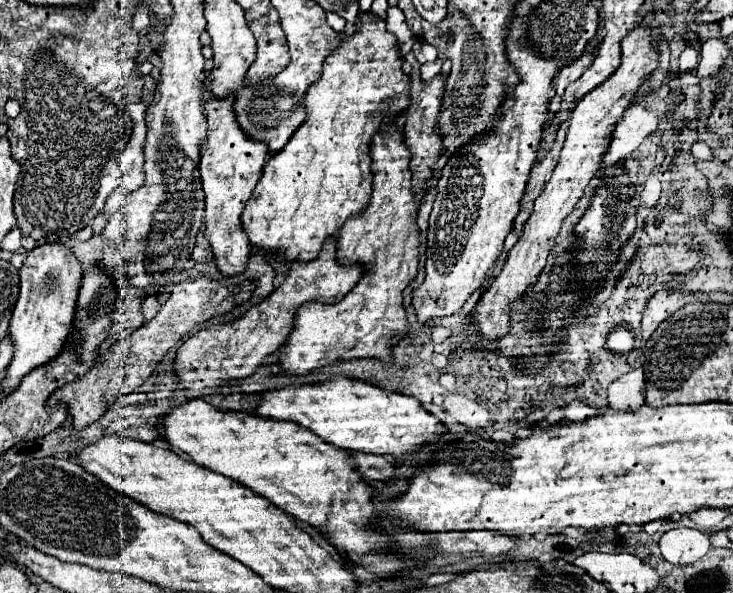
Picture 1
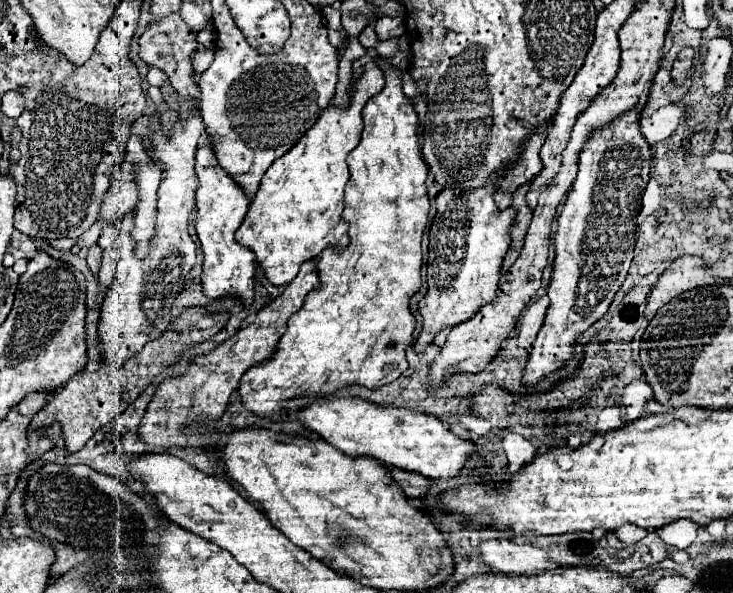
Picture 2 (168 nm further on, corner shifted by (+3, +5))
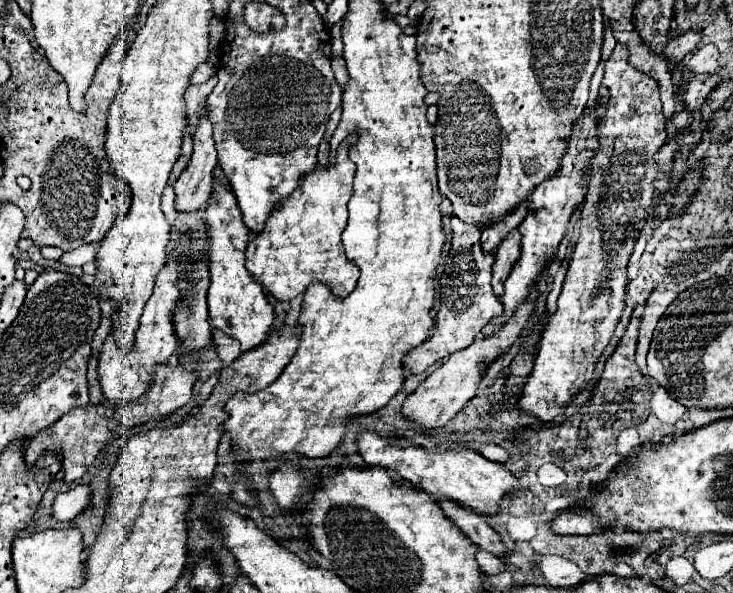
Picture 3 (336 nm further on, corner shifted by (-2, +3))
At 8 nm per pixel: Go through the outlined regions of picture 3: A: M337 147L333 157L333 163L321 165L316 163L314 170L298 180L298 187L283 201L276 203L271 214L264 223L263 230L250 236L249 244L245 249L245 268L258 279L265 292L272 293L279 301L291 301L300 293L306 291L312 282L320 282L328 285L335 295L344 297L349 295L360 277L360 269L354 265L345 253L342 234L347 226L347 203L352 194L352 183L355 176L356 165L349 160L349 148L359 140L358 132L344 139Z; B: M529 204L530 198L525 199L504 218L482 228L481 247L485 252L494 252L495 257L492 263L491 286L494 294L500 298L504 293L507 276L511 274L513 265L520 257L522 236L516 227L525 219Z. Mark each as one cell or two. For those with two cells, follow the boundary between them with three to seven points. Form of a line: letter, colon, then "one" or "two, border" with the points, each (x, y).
A: one
B: two, border (515, 228), (502, 239), (494, 251)

